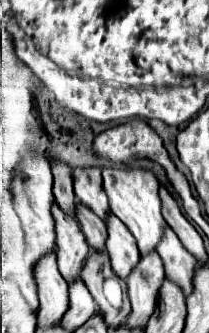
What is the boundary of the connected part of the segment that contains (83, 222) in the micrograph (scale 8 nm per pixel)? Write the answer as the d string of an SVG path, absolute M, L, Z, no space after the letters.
M77 203L75 219L77 219L89 247L105 249L105 223L103 223L103 219L93 215L93 211L89 211L89 207L85 207L83 203Z

